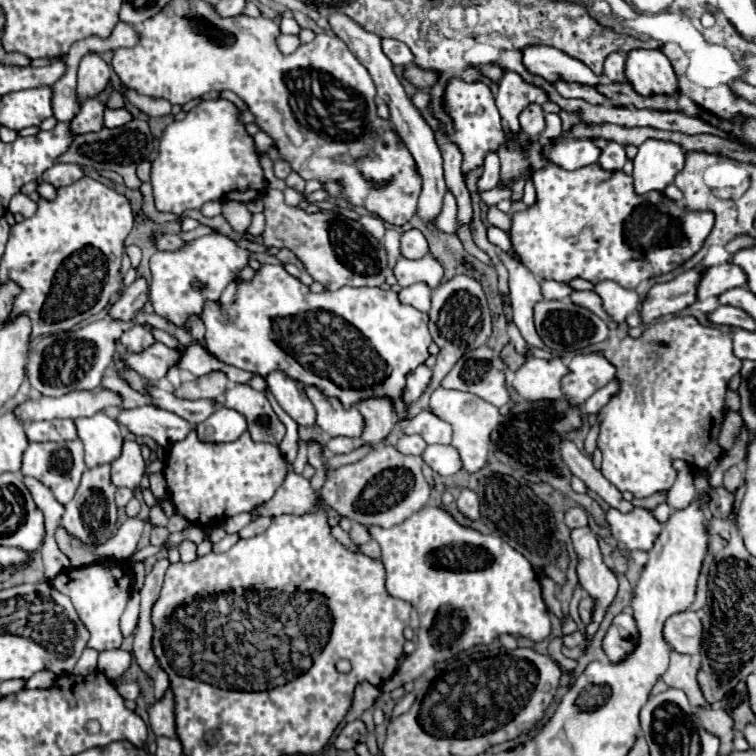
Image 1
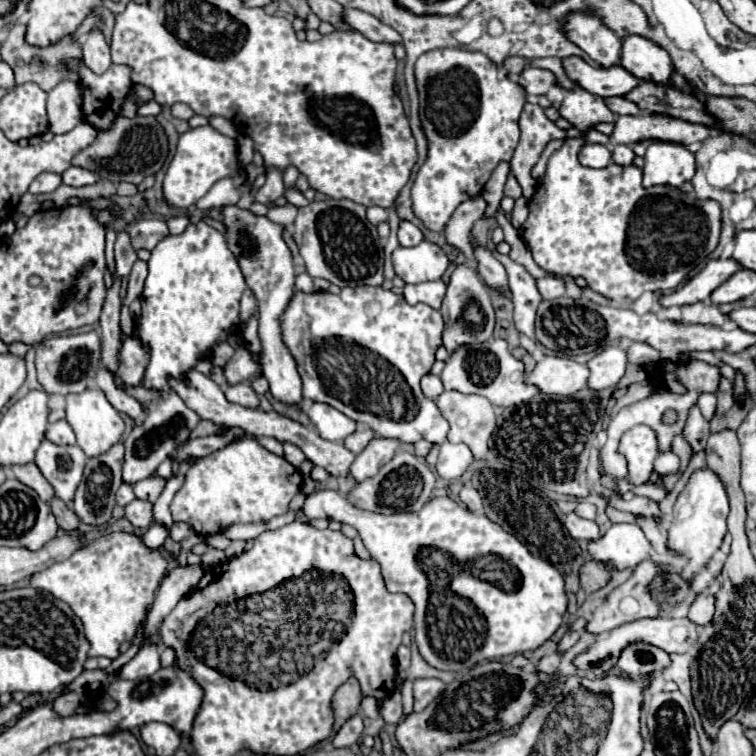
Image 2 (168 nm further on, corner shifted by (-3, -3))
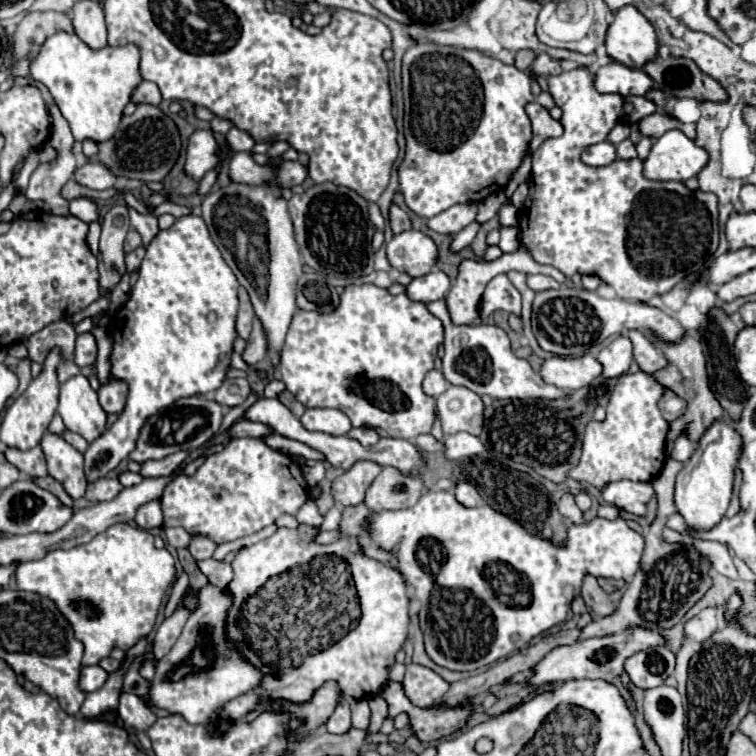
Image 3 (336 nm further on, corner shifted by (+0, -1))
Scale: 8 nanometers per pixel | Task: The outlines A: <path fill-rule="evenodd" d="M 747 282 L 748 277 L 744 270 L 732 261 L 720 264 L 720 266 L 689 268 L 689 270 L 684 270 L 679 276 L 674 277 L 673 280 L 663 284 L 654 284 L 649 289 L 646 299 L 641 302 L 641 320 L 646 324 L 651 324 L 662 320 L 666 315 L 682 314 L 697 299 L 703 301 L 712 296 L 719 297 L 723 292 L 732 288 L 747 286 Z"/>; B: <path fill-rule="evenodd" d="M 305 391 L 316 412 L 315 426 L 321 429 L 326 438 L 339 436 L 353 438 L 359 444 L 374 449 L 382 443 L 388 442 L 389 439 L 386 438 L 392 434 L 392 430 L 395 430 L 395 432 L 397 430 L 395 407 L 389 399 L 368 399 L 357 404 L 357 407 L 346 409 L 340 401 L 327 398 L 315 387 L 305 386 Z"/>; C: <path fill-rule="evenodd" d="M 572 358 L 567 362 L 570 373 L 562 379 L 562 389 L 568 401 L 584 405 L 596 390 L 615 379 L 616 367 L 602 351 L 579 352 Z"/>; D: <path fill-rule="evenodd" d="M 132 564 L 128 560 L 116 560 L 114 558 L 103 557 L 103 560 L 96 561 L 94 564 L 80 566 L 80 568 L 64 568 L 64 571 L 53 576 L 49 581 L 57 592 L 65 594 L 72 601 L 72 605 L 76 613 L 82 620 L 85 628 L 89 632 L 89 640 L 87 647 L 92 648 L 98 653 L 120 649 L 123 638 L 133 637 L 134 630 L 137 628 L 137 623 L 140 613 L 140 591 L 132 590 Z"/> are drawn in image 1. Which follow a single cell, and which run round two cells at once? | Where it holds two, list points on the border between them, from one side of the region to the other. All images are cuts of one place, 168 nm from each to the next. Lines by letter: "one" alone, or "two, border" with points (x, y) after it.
A: two, border (705, 268), (697, 285), (697, 298)
B: two, border (357, 406), (357, 410), (363, 419), (363, 427), (359, 433), (358, 440)
C: one
D: two, border (132, 590), (119, 619), (119, 631), (123, 637)

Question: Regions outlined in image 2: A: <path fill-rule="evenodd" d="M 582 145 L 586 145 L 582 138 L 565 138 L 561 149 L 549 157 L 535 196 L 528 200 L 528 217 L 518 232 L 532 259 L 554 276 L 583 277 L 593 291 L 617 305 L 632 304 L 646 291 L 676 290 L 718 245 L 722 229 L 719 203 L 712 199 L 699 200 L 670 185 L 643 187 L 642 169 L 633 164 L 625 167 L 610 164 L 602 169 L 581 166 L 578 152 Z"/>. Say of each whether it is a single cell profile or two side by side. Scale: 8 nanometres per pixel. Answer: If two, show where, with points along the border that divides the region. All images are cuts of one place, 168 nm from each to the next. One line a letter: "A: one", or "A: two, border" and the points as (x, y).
A: one

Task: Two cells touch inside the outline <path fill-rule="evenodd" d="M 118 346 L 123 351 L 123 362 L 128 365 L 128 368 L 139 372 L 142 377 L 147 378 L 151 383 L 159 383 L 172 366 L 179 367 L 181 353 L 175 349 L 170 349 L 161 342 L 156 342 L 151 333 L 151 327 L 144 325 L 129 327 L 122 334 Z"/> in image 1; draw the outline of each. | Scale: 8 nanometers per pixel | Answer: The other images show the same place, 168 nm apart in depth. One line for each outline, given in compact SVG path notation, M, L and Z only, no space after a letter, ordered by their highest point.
M134 325L125 330L118 343L122 351L130 354L139 354L146 348L152 347L155 344L151 327L144 325Z
M155 342L152 347L139 354L123 351L123 362L151 383L157 384L166 376L168 369L172 366L179 367L180 355L181 353L175 349L170 349L161 342Z

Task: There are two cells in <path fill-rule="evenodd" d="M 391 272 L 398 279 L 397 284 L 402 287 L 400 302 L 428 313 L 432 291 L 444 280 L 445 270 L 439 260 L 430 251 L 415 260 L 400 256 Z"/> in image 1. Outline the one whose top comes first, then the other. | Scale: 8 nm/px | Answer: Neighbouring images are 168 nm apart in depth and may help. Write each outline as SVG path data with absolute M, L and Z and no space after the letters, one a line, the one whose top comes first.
M430 251L425 256L415 260L400 256L391 272L398 279L397 284L400 284L401 287L425 282L433 289L436 289L442 283L445 274L443 266Z
M418 282L412 286L402 287L399 293L399 300L402 304L407 304L420 310L421 312L430 311L431 296L433 288L425 282Z

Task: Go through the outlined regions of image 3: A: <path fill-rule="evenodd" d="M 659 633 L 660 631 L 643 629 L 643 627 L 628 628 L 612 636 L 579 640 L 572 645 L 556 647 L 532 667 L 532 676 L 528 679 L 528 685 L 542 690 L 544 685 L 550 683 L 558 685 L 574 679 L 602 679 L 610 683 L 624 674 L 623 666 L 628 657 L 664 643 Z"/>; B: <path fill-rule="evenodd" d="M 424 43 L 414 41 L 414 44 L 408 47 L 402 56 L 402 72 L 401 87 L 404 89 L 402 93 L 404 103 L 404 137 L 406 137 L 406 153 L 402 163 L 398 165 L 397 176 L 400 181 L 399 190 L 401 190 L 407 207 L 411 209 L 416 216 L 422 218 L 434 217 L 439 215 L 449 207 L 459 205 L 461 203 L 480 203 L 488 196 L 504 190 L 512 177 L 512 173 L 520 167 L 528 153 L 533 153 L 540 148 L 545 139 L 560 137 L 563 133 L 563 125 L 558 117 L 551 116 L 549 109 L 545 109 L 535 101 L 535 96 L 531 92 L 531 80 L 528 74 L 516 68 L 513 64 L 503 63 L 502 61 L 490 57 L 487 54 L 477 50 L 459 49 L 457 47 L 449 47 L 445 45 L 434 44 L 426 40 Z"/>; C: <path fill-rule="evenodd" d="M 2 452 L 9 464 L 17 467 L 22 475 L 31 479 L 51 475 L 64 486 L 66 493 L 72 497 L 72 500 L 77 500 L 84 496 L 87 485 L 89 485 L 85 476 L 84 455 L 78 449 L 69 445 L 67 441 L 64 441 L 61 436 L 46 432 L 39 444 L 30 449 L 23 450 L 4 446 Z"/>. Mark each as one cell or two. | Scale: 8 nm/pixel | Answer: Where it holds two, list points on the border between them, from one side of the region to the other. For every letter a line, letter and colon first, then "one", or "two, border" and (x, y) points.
A: one
B: two, border (534, 100), (524, 108), (530, 122), (532, 134), (527, 146), (528, 152)
C: two, border (39, 444), (44, 455), (48, 474)

